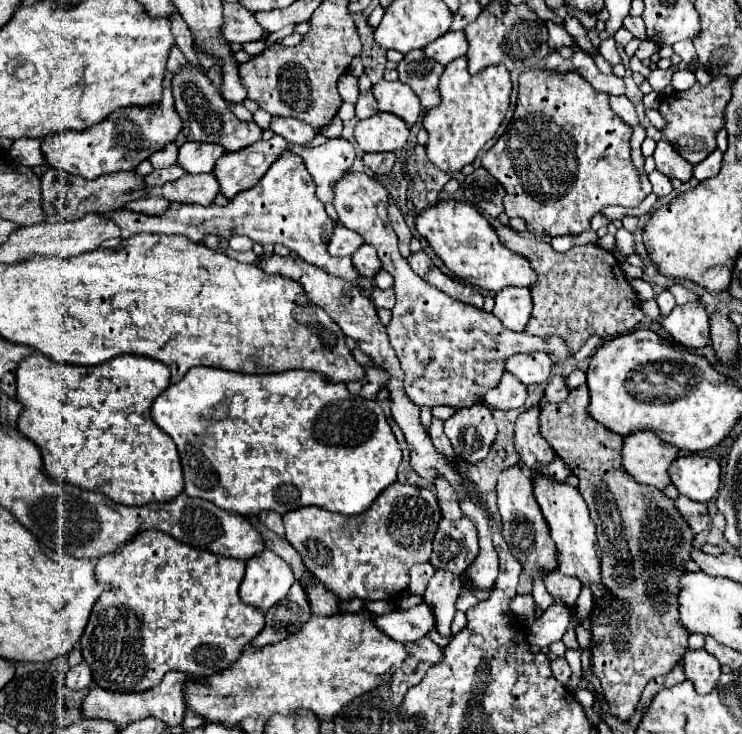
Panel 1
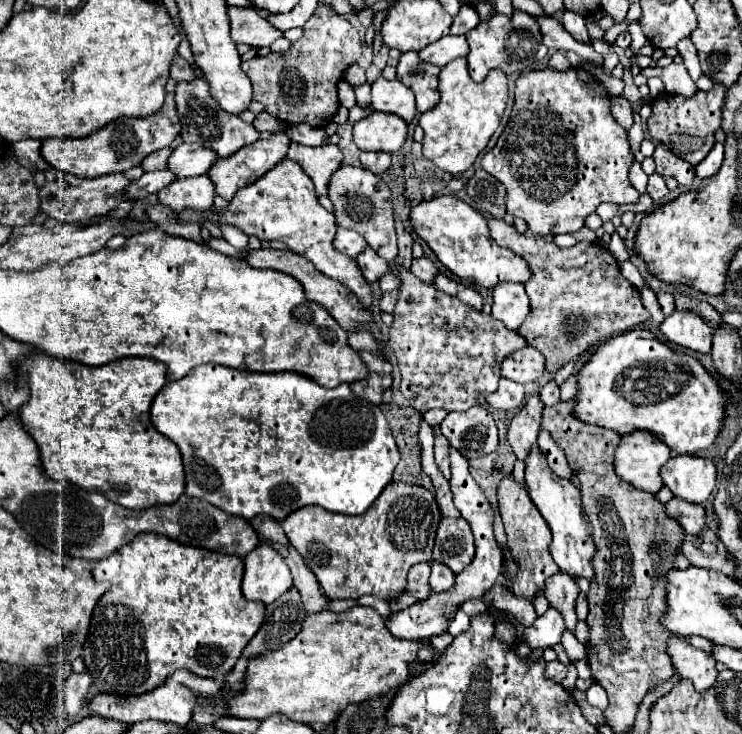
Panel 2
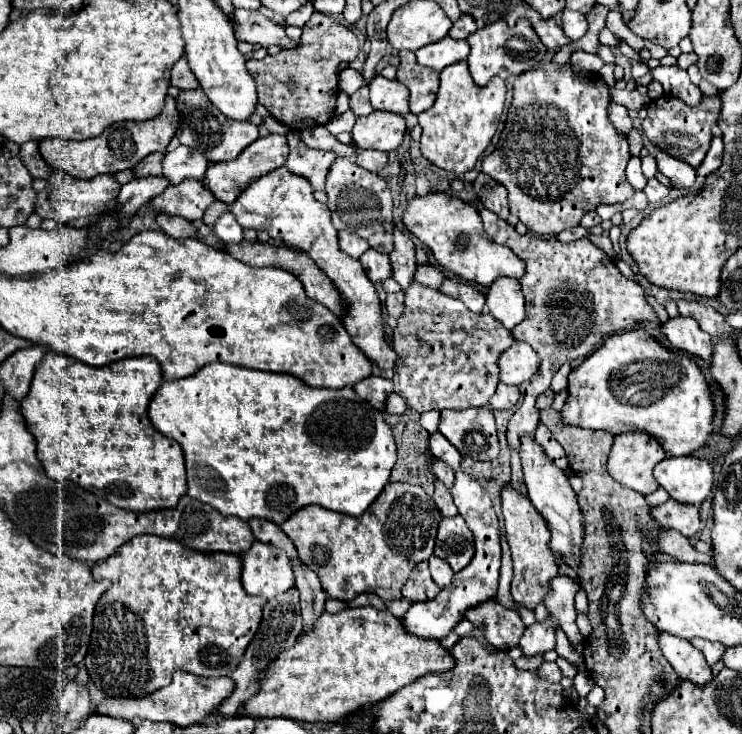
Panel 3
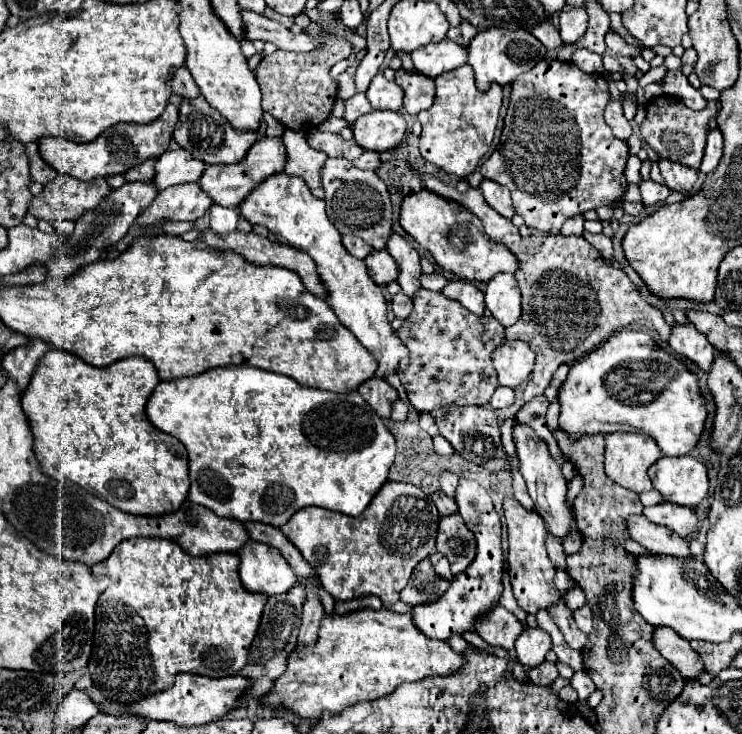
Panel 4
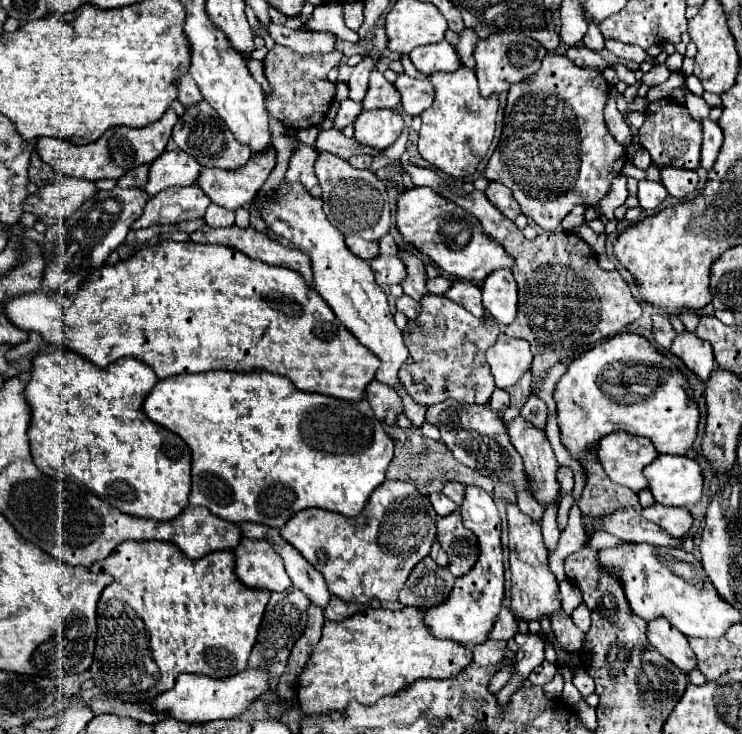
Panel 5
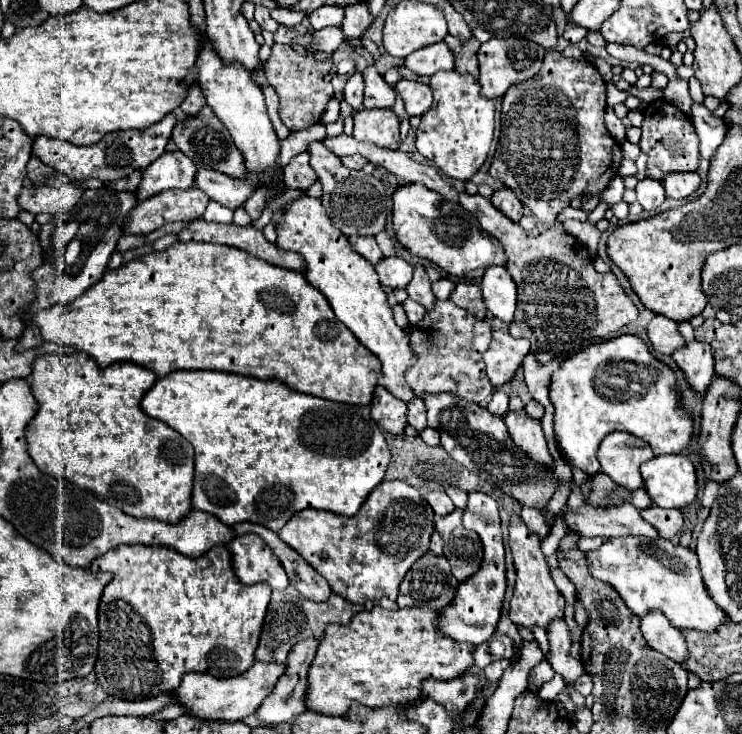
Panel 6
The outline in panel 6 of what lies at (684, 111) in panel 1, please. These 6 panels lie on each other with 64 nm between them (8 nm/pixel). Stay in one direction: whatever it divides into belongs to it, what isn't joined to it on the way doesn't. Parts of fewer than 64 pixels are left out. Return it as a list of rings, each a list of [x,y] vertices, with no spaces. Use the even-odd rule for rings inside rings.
[[[656,100],[644,108],[640,148],[648,156],[648,162],[646,162],[648,178],[662,180],[670,172],[694,172],[700,162],[698,142],[700,140],[692,122],[674,104]]]

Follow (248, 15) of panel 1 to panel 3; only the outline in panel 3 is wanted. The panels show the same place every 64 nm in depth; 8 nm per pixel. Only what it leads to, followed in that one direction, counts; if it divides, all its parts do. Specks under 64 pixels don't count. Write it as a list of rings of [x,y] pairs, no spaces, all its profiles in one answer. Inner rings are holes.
[[[236,10],[234,12],[234,34],[238,40],[250,42],[250,44],[262,44],[264,48],[270,44],[276,44],[284,50],[298,48],[300,40],[290,40],[284,32],[284,28],[270,18],[262,16],[256,10]]]

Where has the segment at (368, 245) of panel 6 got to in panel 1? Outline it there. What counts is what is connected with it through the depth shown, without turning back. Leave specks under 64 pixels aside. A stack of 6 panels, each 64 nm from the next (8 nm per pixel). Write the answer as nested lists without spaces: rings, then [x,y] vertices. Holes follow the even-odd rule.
[[[336,224],[334,234],[328,242],[328,252],[332,256],[352,256],[362,244],[364,244],[364,240],[362,240],[362,236],[358,236],[358,232],[348,230],[342,224]]]

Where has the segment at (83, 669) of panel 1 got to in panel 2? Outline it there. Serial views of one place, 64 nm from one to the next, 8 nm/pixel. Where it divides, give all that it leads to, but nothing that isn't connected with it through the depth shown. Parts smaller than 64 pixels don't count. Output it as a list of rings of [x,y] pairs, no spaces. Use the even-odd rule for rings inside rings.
[[[88,672],[84,674],[70,674],[70,678],[64,682],[64,708],[70,718],[78,718],[82,714],[82,704],[86,702],[86,694],[90,690],[92,678]]]

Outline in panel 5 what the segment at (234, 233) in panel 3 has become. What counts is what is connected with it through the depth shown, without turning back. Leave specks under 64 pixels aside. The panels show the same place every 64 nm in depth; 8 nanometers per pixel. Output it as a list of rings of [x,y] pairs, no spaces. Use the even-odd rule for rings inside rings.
[[[210,204],[204,214],[204,220],[212,228],[226,228],[226,226],[234,224],[234,212],[230,212],[218,204]]]

